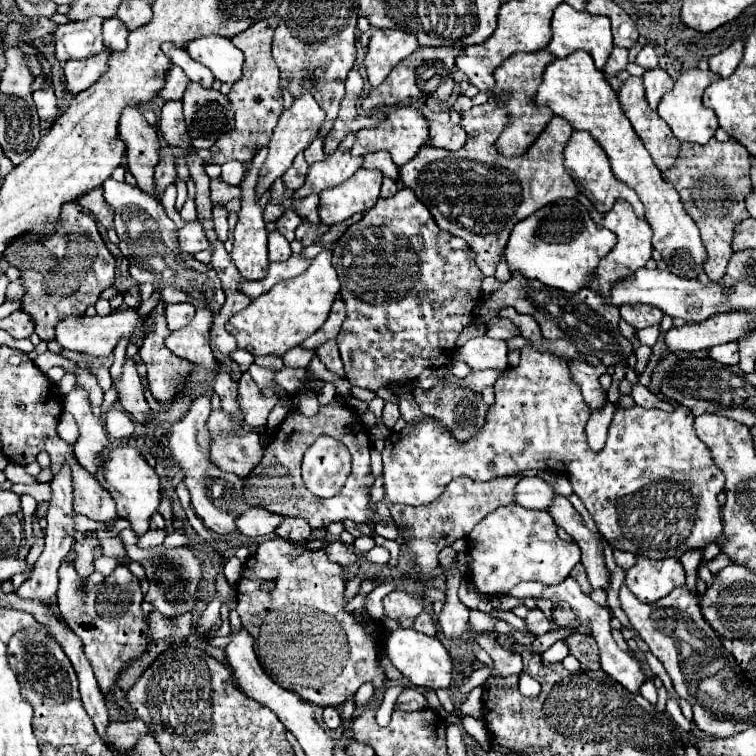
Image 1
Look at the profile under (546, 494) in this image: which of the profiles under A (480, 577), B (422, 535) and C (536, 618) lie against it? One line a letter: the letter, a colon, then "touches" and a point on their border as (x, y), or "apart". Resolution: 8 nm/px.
A: touches (529, 508)
B: touches (514, 491)
C: apart

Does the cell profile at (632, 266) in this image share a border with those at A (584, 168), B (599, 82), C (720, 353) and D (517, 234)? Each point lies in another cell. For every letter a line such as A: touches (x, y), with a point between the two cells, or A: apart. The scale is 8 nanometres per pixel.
A: touches (615, 202)
B: touches (652, 232)
C: apart
D: touches (609, 230)

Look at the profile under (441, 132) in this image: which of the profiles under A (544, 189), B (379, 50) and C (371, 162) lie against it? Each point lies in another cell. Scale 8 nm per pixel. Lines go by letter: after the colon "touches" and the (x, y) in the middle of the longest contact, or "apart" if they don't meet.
A: touches (450, 150)
B: apart
C: apart

